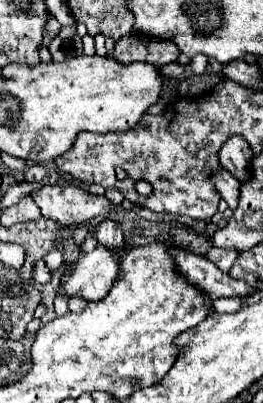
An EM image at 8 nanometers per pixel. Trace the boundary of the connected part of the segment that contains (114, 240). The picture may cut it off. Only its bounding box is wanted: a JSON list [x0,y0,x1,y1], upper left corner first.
[97,218,123,250]

